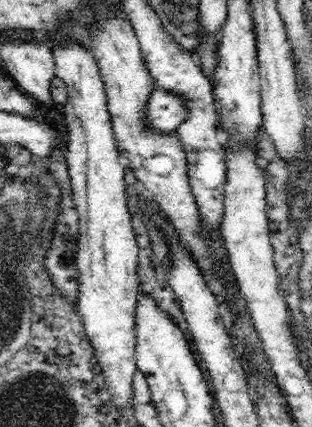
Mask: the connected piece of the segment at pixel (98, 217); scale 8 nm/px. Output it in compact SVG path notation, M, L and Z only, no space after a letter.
M75 41L53 46L55 73L65 82L68 93L64 103L65 121L68 129L66 162L72 189L72 198L78 212L79 240L76 256L78 272L78 295L76 306L81 316L88 341L95 350L95 358L105 376L113 405L125 409L132 397L132 377L136 366L135 310L140 280L138 275L139 247L135 238L132 218L129 213L126 183L124 182L125 161L121 158L114 140L108 99L93 52Z

